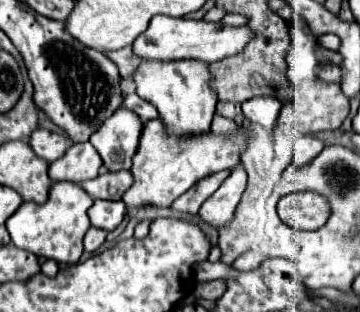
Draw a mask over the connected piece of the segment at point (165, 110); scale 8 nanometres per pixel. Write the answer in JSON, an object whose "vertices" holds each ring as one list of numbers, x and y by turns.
{"vertices":[[194,59,174,63,144,61,134,73,134,81,136,93,158,109,160,121,164,123,164,129,170,137,194,137,210,133,218,99,214,91,210,91,208,63,198,63]]}

